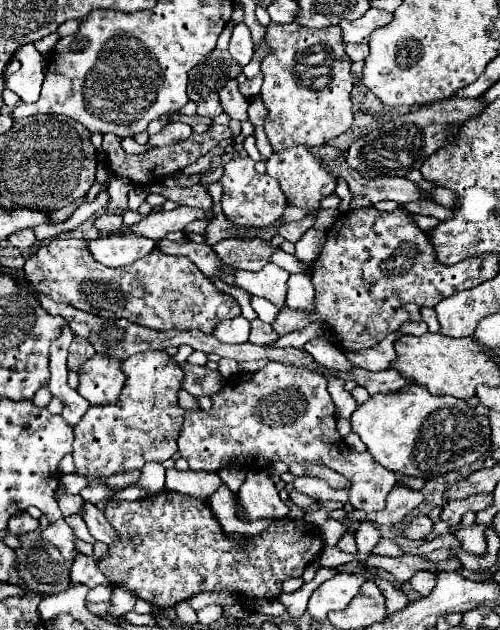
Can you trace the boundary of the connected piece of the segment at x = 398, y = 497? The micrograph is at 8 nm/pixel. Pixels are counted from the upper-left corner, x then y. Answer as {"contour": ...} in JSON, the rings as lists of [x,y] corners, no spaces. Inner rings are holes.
{"contour":[[[395,485],[391,493],[387,495],[387,505],[383,511],[377,513],[366,513],[360,510],[354,510],[347,513],[346,522],[360,522],[361,519],[371,519],[377,525],[391,525],[403,521],[417,505],[425,501],[425,495],[417,489],[409,489],[405,485]]]}

